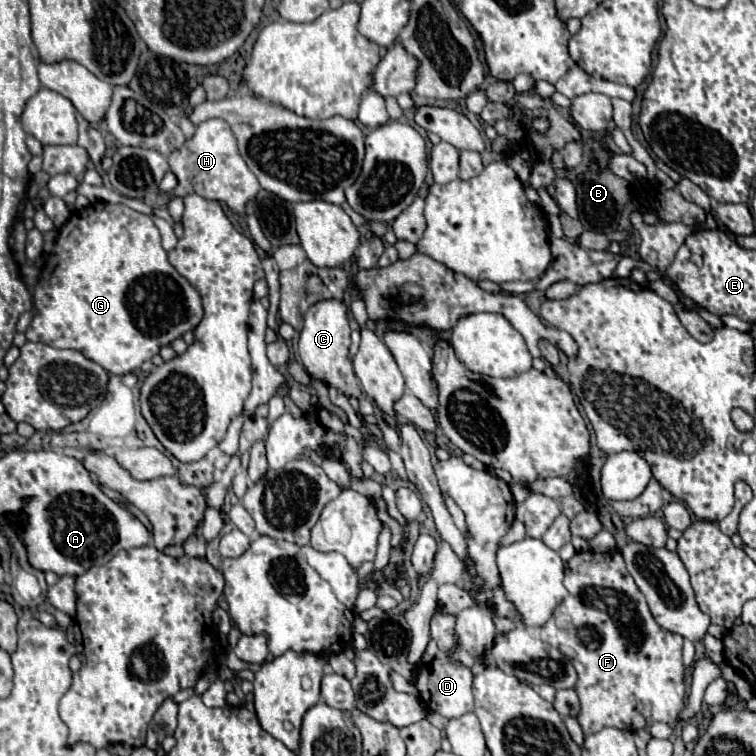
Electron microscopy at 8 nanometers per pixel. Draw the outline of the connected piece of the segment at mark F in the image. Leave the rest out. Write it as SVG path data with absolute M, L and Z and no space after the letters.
M578 552L566 564L564 586L568 590L566 600L554 610L552 618L542 626L540 638L556 646L564 656L568 656L578 672L576 692L580 698L580 716L578 724L584 736L598 732L600 728L612 726L620 730L648 730L654 722L666 722L670 728L676 728L678 714L684 708L686 682L684 682L684 664L682 664L682 636L670 630L660 628L652 618L644 594L634 584L632 576L624 566L620 552L594 554Z

